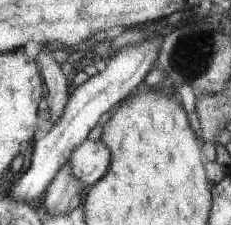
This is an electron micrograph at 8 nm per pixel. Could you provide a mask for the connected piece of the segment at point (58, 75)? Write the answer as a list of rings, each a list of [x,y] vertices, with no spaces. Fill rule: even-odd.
[[[43,48],[35,62],[47,88],[45,102],[49,106],[50,122],[53,124],[64,113],[65,105],[70,97],[71,83],[61,71],[61,65],[53,58],[52,52]],[[45,50],[45,51],[44,51]]]

